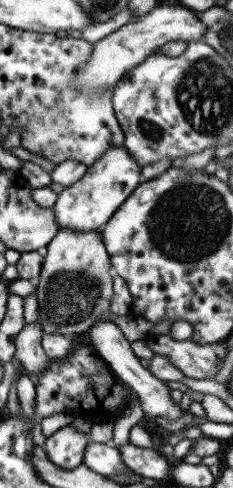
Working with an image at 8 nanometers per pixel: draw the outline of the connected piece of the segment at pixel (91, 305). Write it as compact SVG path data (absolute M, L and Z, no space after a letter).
M61 229L47 246L47 254L42 262L40 275L36 281L37 303L39 303L38 323L44 333L56 335L76 336L80 333L86 334L88 328L101 319L111 319L119 326L127 324L127 316L114 315L109 310L113 291L113 268L110 256L101 238L101 232L91 231L79 233Z

